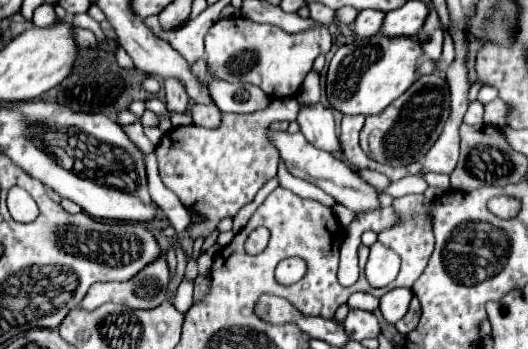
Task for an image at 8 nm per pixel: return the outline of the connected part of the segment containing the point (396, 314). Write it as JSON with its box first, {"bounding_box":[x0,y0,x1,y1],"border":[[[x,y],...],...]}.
{"bounding_box":[380,289,412,321],"border":[[[394,289],[388,291],[386,295],[382,295],[380,299],[380,311],[384,315],[386,321],[398,321],[402,319],[402,315],[406,315],[408,305],[412,299],[412,291],[410,289]]]}

